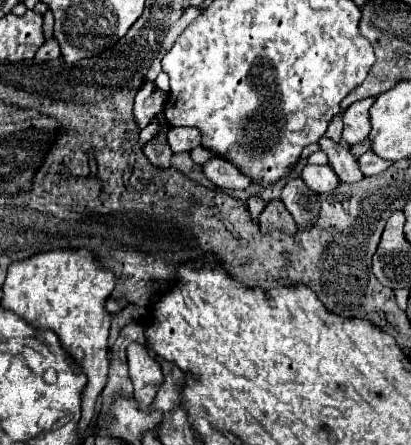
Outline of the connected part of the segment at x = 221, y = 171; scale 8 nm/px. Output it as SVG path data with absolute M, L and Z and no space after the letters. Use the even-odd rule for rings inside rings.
M224 157L210 159L204 165L204 173L220 189L248 189L252 185L252 179L240 173L240 169L234 163L226 161Z

